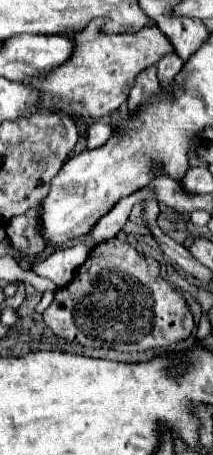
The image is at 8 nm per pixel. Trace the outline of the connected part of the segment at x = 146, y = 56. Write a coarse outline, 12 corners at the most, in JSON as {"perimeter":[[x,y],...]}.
{"perimeter":[[155,25],[69,35],[71,59],[25,81],[41,111],[109,115],[173,51]]}

